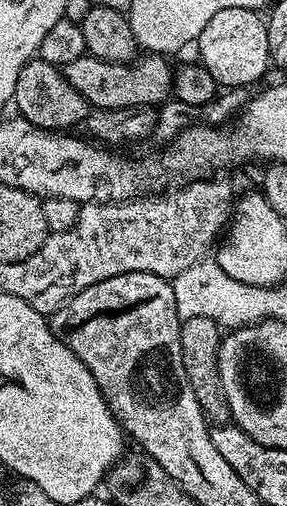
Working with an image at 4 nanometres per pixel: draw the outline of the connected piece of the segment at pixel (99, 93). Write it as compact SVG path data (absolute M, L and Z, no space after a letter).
M144 53L130 62L110 62L83 54L62 67L65 80L85 96L90 106L97 110L120 110L134 106L158 107L172 97L173 66L166 57Z

